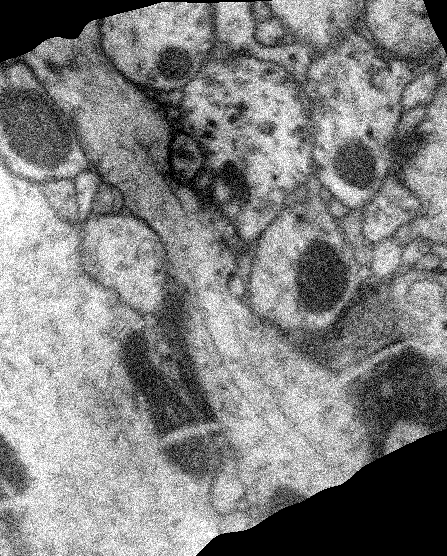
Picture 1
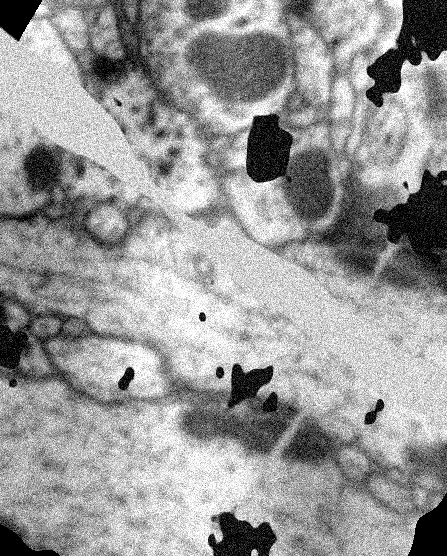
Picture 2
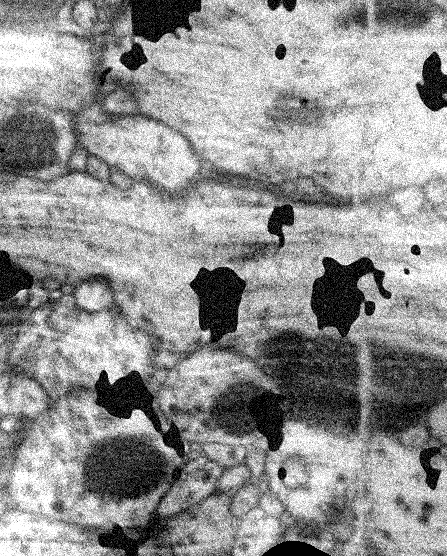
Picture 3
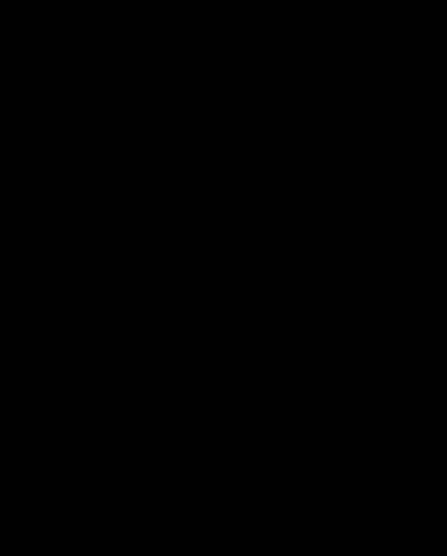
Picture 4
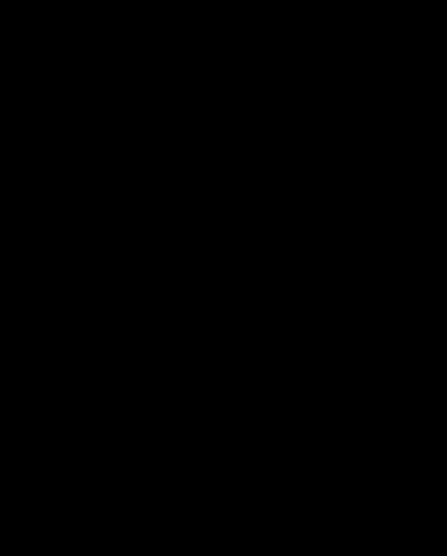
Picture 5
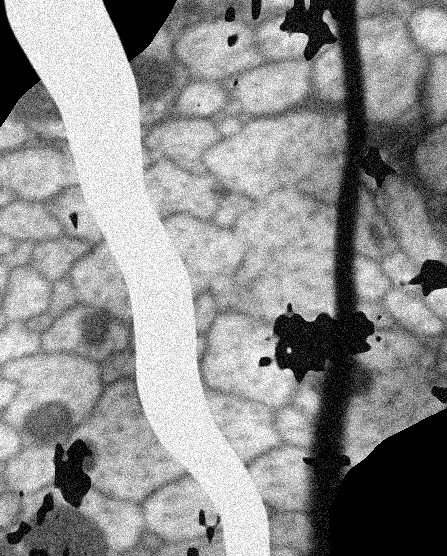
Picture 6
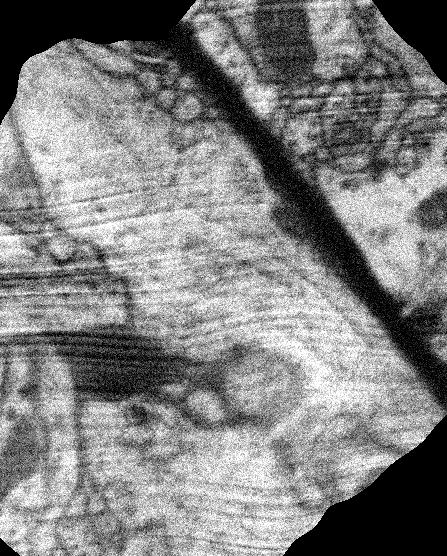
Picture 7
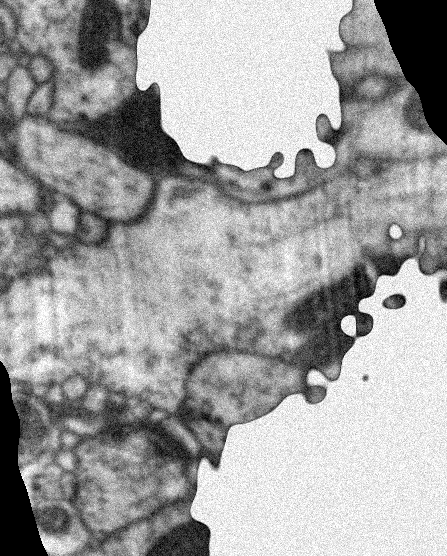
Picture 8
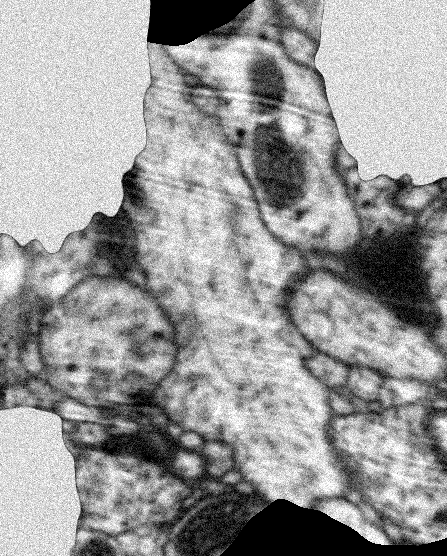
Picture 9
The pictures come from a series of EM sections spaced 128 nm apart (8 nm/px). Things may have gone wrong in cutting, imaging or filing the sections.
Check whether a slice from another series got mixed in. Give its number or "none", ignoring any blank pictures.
6

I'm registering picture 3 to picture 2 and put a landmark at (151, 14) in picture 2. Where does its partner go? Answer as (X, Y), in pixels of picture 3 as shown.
(41, 460)

